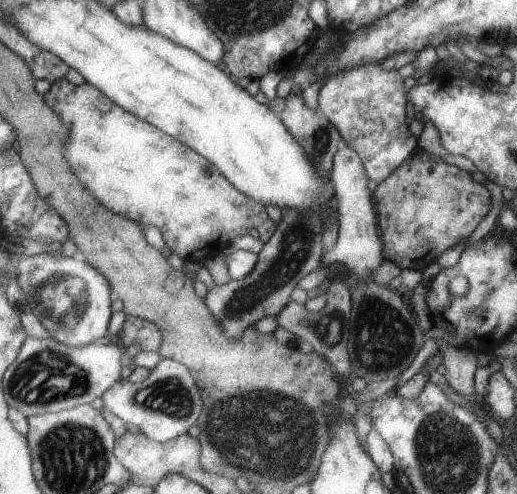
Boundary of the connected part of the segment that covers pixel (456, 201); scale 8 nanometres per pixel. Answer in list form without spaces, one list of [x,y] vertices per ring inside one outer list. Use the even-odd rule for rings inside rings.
[[[425,150],[423,152],[416,152],[415,154],[410,155],[410,157],[408,157],[408,159],[406,159],[402,165],[400,165],[397,169],[394,169],[394,171],[390,173],[390,176],[384,182],[381,182],[378,187],[376,187],[375,192],[373,193],[373,198],[375,201],[377,221],[381,241],[384,247],[385,257],[387,260],[398,265],[398,267],[400,267],[402,270],[418,270],[421,272],[423,272],[424,269],[430,264],[436,263],[444,251],[449,248],[453,248],[462,240],[468,239],[480,221],[484,219],[492,207],[491,195],[488,189],[486,189],[485,185],[476,183],[476,181],[472,179],[472,174],[468,173],[468,171],[464,171],[464,169],[460,169],[460,167],[450,165],[449,163],[442,161],[442,159],[439,159]]]

